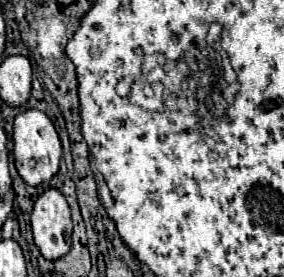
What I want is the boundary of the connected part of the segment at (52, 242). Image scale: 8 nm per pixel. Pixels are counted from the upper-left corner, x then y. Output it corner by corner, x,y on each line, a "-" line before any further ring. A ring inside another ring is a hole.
59,190
43,192
31,214
31,228
35,246
47,260
59,260
71,250
71,210

